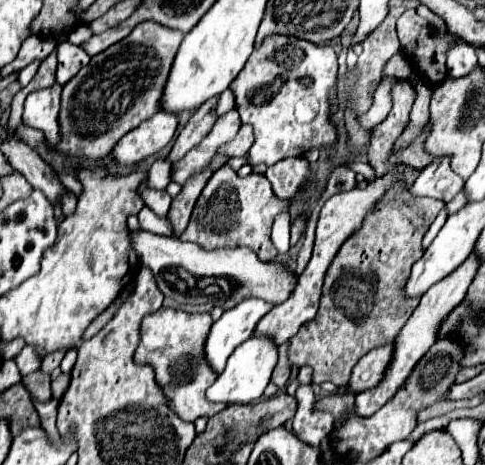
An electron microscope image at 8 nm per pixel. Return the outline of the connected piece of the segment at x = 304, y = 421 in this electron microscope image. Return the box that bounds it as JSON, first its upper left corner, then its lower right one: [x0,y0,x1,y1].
[294,385,334,449]

